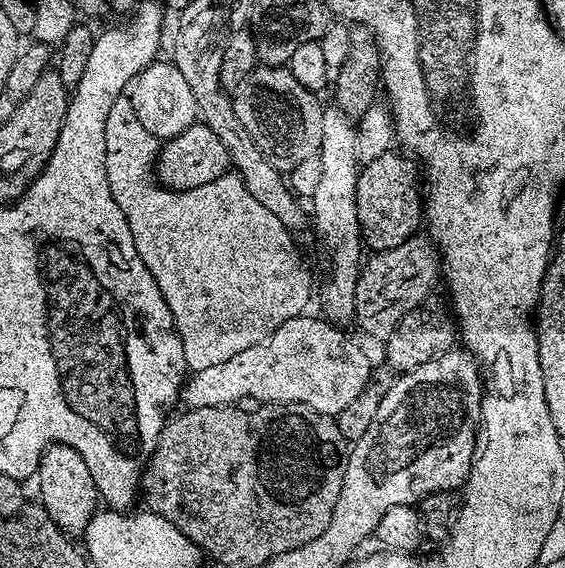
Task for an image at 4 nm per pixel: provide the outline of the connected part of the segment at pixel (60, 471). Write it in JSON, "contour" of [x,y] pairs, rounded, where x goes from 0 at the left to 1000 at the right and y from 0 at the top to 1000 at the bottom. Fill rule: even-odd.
{"contour":[[[96,780],[78,792],[71,803],[71,817],[64,827],[67,845],[71,843],[69,891],[78,894],[80,903],[96,917],[99,930],[119,945],[147,944],[156,919],[173,898],[173,873],[166,840],[159,840],[159,826],[152,812],[131,790],[124,790],[108,780]]]}

